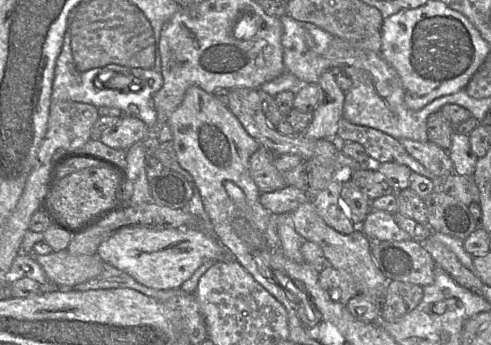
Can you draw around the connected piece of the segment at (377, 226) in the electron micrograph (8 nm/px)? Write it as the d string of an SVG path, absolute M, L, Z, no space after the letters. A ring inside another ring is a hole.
M371 209L358 227L372 241L406 241L411 236L396 223L393 214Z

